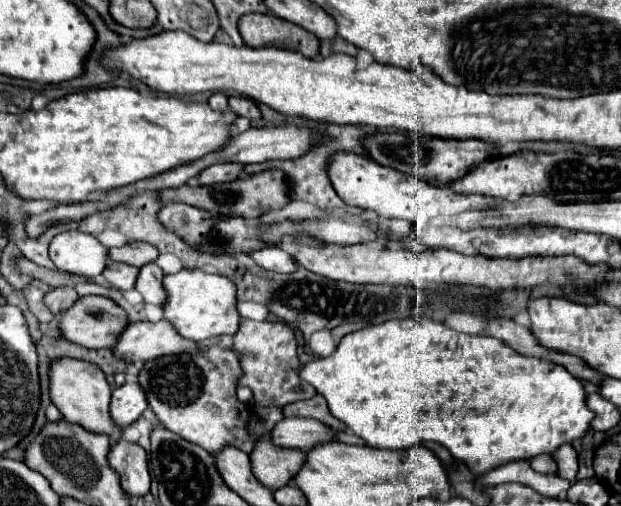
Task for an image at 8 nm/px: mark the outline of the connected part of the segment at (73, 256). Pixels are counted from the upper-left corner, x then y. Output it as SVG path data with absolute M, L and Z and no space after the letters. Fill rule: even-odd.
M65 231L53 237L49 245L49 257L59 271L93 279L105 269L107 247L103 247L89 233Z

